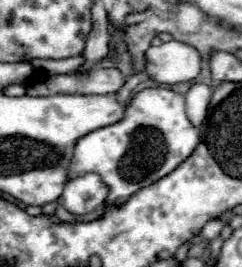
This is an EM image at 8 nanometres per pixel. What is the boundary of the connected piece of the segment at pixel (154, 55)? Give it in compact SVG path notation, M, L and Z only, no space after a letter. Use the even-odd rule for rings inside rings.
M168 41L146 51L146 71L152 79L164 85L192 81L200 73L202 55L188 43Z

